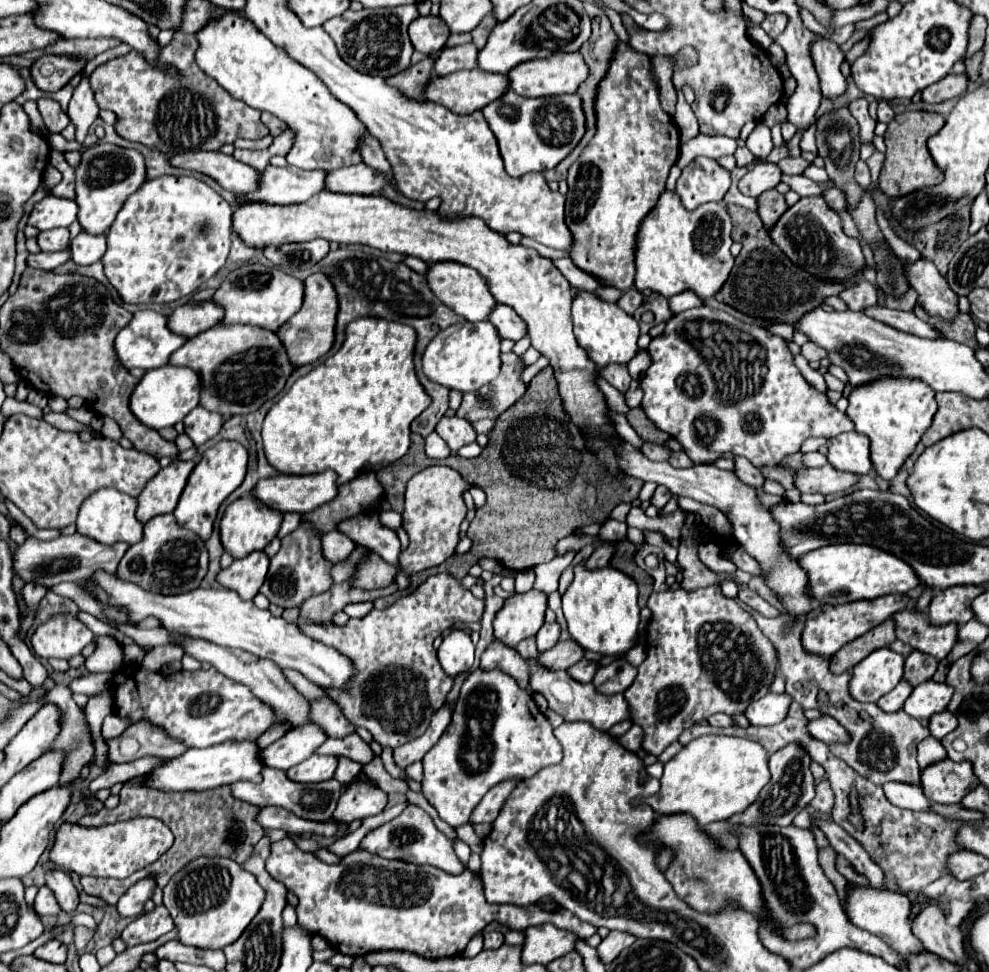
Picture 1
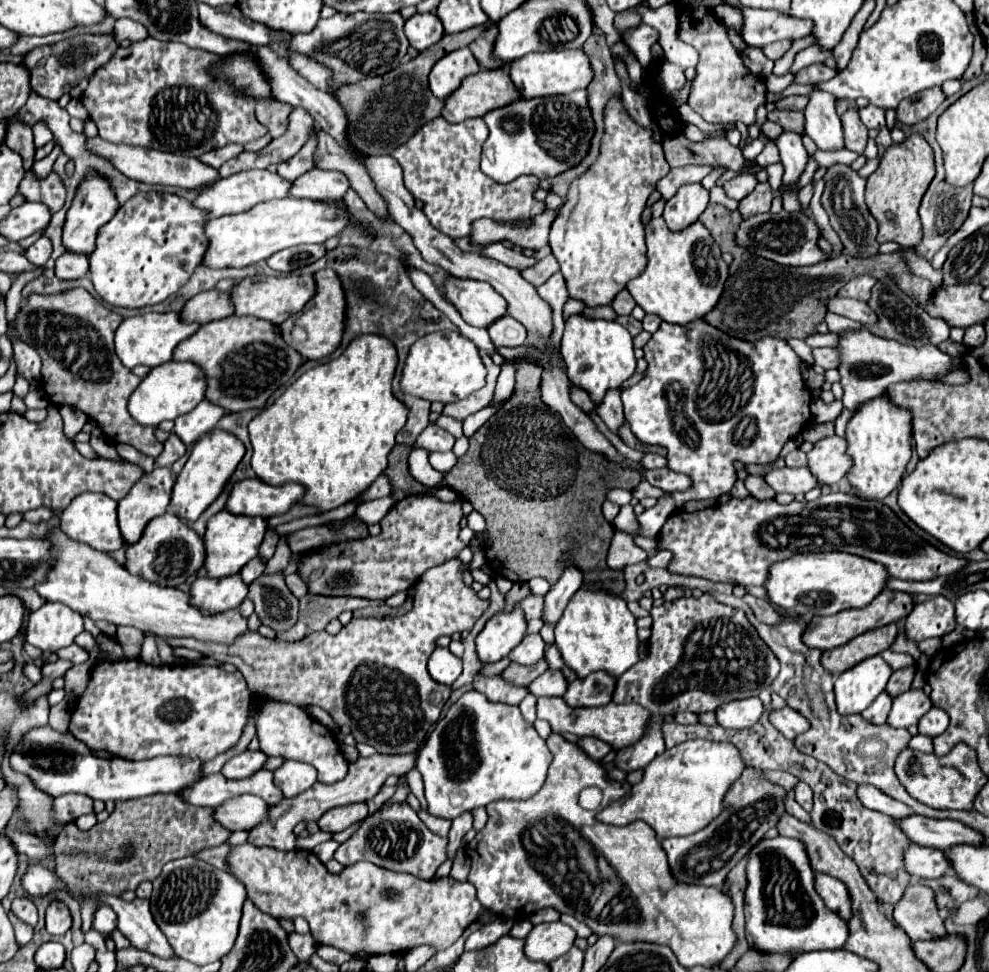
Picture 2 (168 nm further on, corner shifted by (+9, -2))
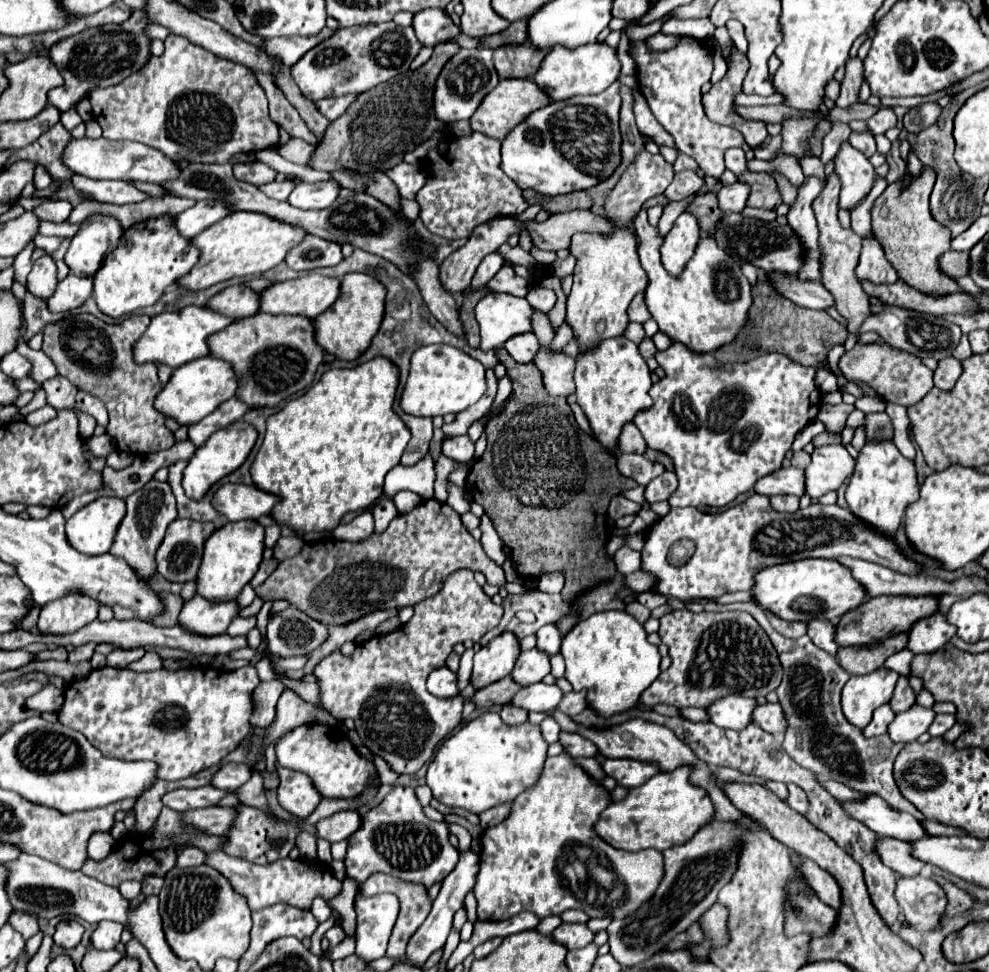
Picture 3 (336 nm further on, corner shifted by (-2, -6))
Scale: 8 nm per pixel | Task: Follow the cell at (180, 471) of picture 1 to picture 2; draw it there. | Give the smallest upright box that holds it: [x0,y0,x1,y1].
[118,468,174,546]

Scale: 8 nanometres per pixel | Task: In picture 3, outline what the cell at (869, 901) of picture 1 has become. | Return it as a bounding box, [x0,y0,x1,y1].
[801,858,841,910]

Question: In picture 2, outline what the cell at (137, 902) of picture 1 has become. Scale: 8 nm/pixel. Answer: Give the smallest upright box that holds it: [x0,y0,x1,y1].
[92,908,116,936]

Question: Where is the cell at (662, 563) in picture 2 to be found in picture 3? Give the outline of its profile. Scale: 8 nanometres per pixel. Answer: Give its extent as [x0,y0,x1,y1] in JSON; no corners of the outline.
[625,570,657,594]

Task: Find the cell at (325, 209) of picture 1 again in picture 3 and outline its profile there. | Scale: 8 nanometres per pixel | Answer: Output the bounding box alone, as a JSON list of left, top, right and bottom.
[179,212,309,290]

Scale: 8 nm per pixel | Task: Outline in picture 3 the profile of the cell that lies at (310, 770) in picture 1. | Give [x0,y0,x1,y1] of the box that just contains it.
[277,763,321,818]

